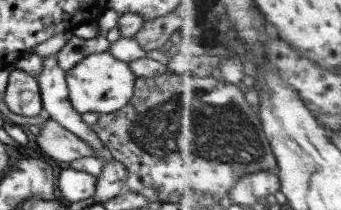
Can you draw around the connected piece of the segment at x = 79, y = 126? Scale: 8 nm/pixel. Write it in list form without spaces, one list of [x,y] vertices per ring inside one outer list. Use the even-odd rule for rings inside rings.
[[[42,57],[42,69],[36,80],[41,98],[41,107],[47,112],[48,118],[68,129],[78,138],[84,139],[94,150],[100,161],[111,161],[107,149],[102,146],[101,140],[84,124],[80,114],[76,112],[67,97],[65,74],[56,64],[56,59]]]

